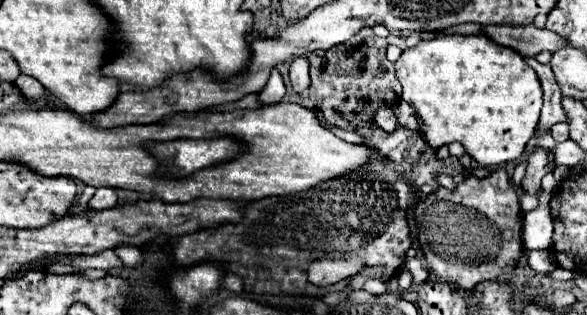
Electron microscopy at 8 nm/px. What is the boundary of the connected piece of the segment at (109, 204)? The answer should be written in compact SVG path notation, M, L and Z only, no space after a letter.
M100 187L100 189L96 189L96 193L90 199L88 207L94 209L94 211L104 211L104 209L116 207L116 191L112 187Z

